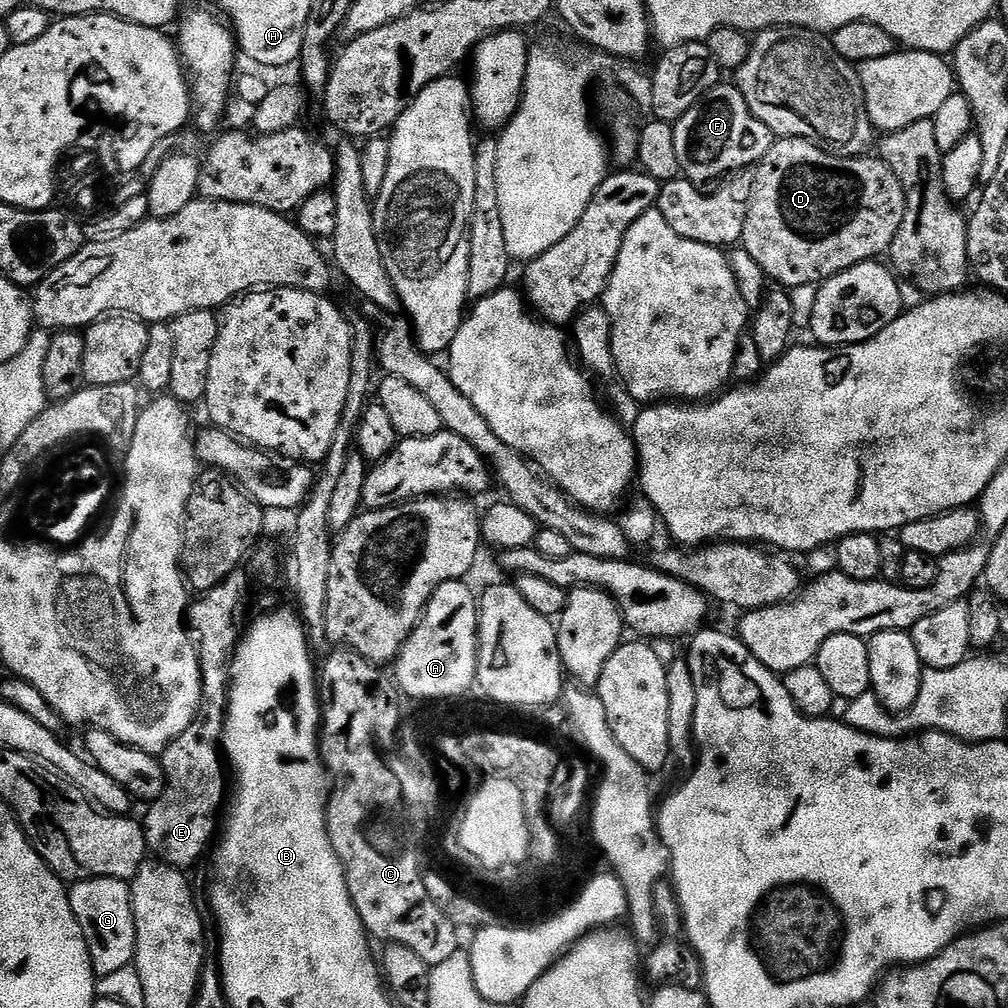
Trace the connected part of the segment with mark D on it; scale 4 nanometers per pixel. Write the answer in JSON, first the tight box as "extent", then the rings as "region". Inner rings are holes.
{"extent":[742,138,906,290],"region":[[[780,138],[772,143],[768,153],[760,160],[759,164],[755,165],[752,196],[748,200],[748,213],[744,223],[742,246],[750,254],[750,258],[754,258],[754,262],[758,262],[758,266],[762,266],[765,277],[769,281],[776,280],[772,282],[788,290],[798,286],[806,286],[807,284],[819,285],[832,276],[842,274],[859,264],[865,264],[867,260],[880,258],[883,252],[885,255],[891,249],[894,234],[898,234],[898,226],[902,226],[905,206],[906,198],[904,197],[902,182],[898,182],[894,170],[890,170],[890,166],[886,166],[886,162],[875,155],[833,156],[831,152],[824,151],[819,144],[813,144],[811,140]]]}

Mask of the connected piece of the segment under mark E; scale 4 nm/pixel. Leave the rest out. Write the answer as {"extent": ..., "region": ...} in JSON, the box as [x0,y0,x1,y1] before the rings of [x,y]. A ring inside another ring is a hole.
{"extent":[142,719,226,870],"region":[[[197,719],[195,724],[186,729],[163,752],[162,763],[170,777],[168,789],[157,800],[147,805],[148,813],[142,816],[149,853],[157,861],[181,870],[189,870],[188,868],[194,867],[203,858],[208,843],[211,840],[213,843],[217,835],[218,821],[226,804],[226,796],[224,800],[226,760],[222,755],[222,740],[219,735],[208,736],[208,732],[215,730],[216,724],[212,720],[204,719]]]}

